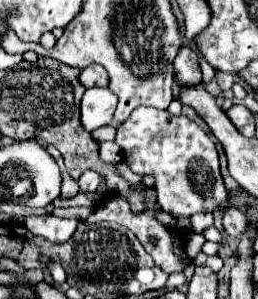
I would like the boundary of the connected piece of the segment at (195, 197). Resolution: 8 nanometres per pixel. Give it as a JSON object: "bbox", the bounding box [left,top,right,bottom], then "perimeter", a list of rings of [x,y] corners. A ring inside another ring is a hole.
{"bbox":[116,107,228,217],"perimeter":[[[136,107],[136,109],[134,109],[134,111],[130,113],[130,117],[128,117],[128,119],[126,119],[126,121],[124,121],[124,123],[122,123],[120,127],[118,127],[118,133],[116,133],[116,143],[118,143],[120,147],[122,147],[122,151],[124,151],[124,161],[126,161],[128,165],[130,165],[130,169],[132,169],[134,173],[138,173],[138,175],[152,175],[152,177],[154,177],[154,189],[156,189],[156,193],[158,193],[158,203],[160,203],[160,207],[162,207],[162,211],[166,211],[166,213],[170,213],[172,217],[190,217],[190,215],[194,215],[194,213],[198,213],[198,211],[210,211],[210,213],[212,213],[212,211],[216,211],[216,209],[222,209],[222,205],[224,205],[224,203],[228,201],[228,189],[226,189],[226,185],[224,185],[224,181],[222,181],[222,175],[220,175],[220,165],[218,165],[218,151],[216,149],[216,145],[212,143],[212,139],[210,139],[210,137],[208,137],[208,135],[206,135],[206,133],[204,133],[204,131],[202,131],[202,129],[200,129],[200,127],[198,127],[198,125],[196,125],[196,123],[194,123],[192,119],[188,119],[188,117],[184,117],[184,115],[180,115],[180,117],[176,117],[176,115],[172,115],[172,113],[168,111],[168,109],[154,109],[154,107]],[[196,165],[198,165],[198,167],[206,167],[206,171],[210,173],[210,181],[208,181],[208,185],[200,185],[200,187],[194,187],[194,181],[190,179],[190,169],[194,169]]]}

